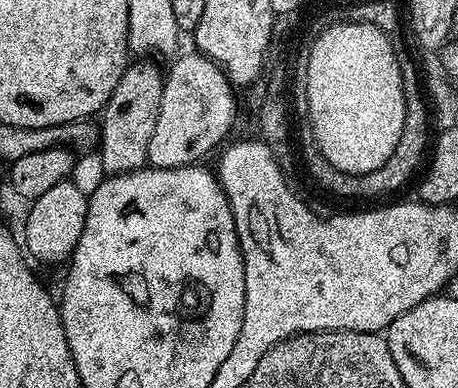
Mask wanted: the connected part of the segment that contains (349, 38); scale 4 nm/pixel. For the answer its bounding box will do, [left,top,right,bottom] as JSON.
[302,21,406,176]

